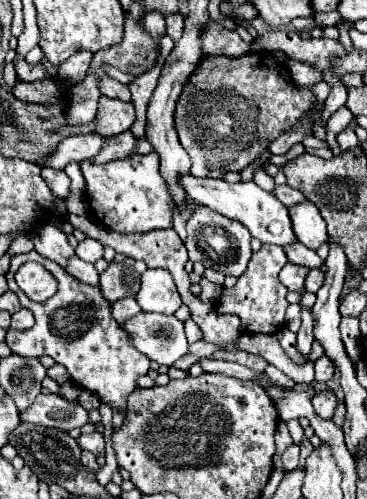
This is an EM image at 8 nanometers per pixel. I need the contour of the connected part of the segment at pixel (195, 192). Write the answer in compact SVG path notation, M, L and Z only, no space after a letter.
M185 175L185 177L181 177L179 183L187 191L189 199L213 209L215 213L221 213L229 219L243 223L249 229L249 233L263 243L287 247L287 245L297 241L297 237L291 229L291 219L289 219L287 207L281 205L271 193L257 187L253 181L249 181L249 183L225 183L223 179L197 179L193 175Z

